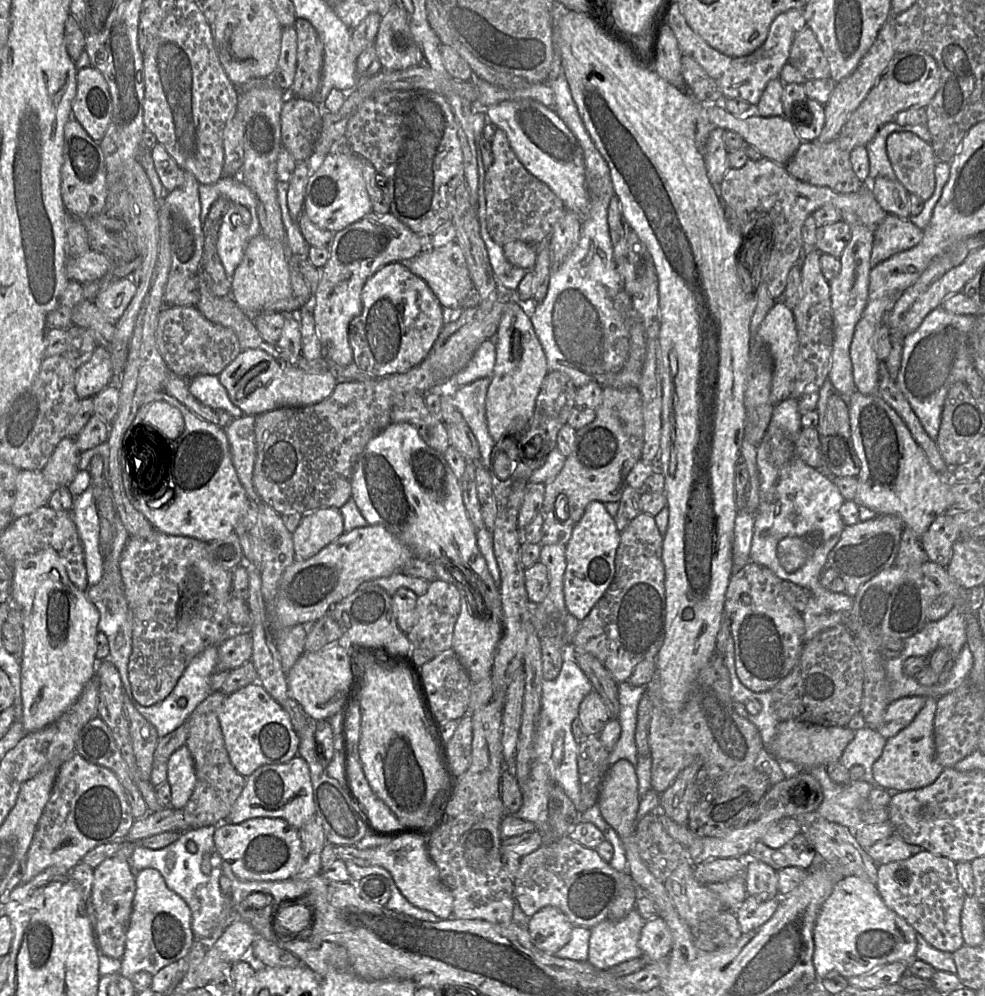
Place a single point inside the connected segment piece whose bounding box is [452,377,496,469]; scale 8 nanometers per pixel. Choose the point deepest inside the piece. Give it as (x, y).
(469, 399)

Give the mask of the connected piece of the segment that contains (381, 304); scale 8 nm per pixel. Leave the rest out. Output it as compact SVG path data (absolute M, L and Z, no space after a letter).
M389 263L366 281L361 300L362 312L348 328L353 363L360 370L384 378L405 373L424 360L444 325L444 308L423 279L403 263Z

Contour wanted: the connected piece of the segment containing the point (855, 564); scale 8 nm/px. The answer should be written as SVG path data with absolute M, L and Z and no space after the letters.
M878 515L866 522L845 526L838 543L828 555L827 568L836 571L843 579L846 594L854 597L865 582L894 565L903 529L901 519L893 515Z

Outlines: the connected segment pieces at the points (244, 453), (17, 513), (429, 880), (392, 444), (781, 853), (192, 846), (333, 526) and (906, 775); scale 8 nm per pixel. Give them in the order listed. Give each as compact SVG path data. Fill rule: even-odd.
M243 415L233 418L224 427L224 430L230 444L232 462L240 483L250 500L261 502L252 482L256 458L254 424L254 415Z
M19 470L16 478L16 498L10 512L16 519L48 504L54 488L42 471Z
M411 831L392 839L387 844L368 849L357 849L355 846L335 845L337 858L346 862L352 861L357 866L381 866L388 870L403 896L414 906L428 910L441 920L452 916L453 895L440 879L439 871L427 851L428 835L421 831Z
M392 422L383 431L381 431L379 434L373 437L367 443L366 447L361 452L361 454L358 456L353 466L351 488L352 488L352 499L357 504L357 507L359 508L361 514L363 515L363 517L365 518L365 520L368 522L369 525L381 525L385 527L402 544L404 544L412 551L414 557L430 563L433 566L437 574L437 578L439 580L451 583L458 589L460 594L461 609L458 620L454 628L452 649L455 651L461 663L467 670L473 683L481 679L491 677L496 648L502 636L502 610L501 610L500 590L494 583L494 580L491 574L489 573L487 563L479 550L477 544L477 530L475 529L470 518L468 517L465 504L463 501L463 494L460 485L460 480L455 476L455 474L451 470L449 464L445 459L444 454L428 446L419 435L418 430L416 429L415 426L408 423Z
M799 833L783 847L776 850L758 841L750 849L747 858L760 861L778 872L788 867L808 870L812 868L816 856L817 853L813 846L803 834Z
M214 825L188 829L181 832L176 841L157 850L136 844L129 859L135 873L145 868L152 868L162 875L167 887L180 896L190 908L191 925L195 938L210 940L209 947L212 947L224 930L238 919L238 914L232 909L232 903L219 885L219 878L222 875L222 859L215 849L215 829ZM205 854L211 854L209 874L204 874L201 870Z
M322 508L303 515L296 531L292 534L295 560L303 561L311 558L325 546L335 541L344 533L343 516L337 508Z
M927 697L924 706L912 722L887 739L881 756L872 766L872 777L876 786L896 793L923 788L939 777L943 767L937 760L933 739L936 705L937 698Z

